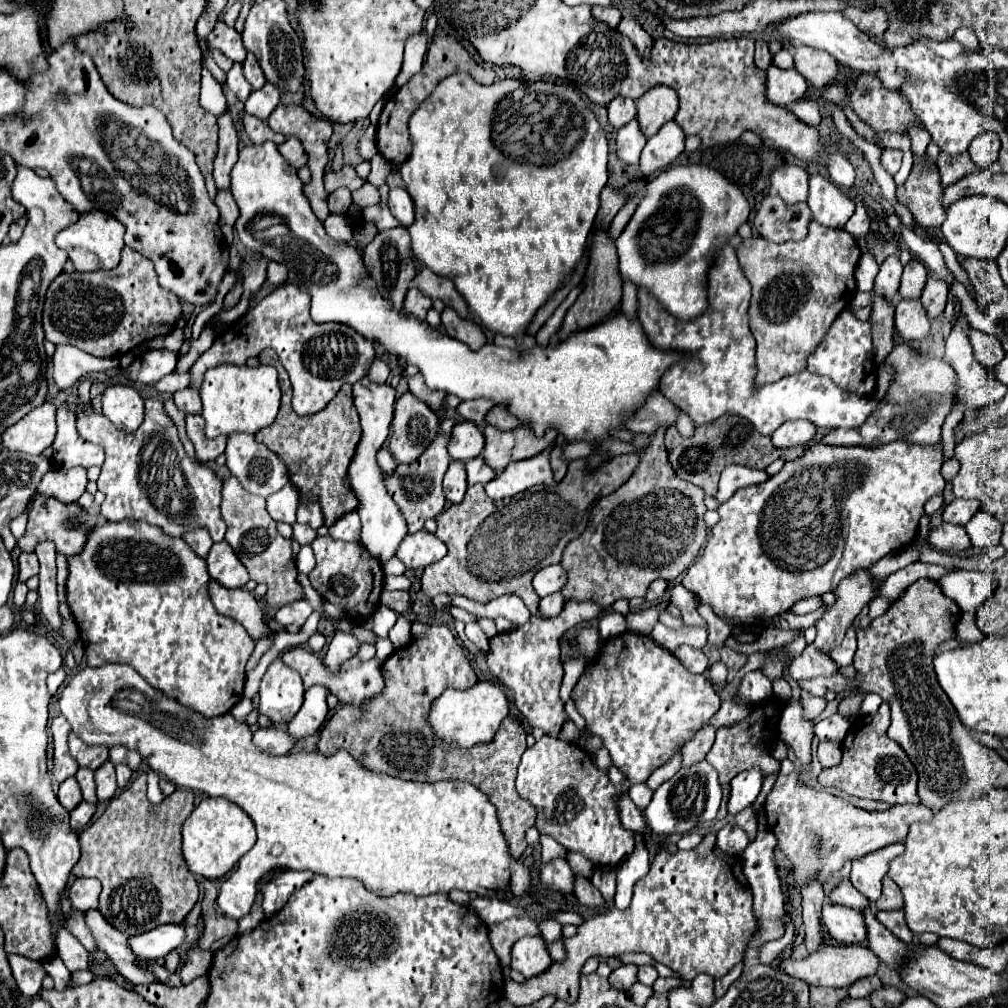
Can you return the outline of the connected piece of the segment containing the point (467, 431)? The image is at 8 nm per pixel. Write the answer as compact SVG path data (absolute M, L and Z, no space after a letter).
M460 421L452 429L448 451L456 461L470 461L478 457L484 449L484 435L472 421Z

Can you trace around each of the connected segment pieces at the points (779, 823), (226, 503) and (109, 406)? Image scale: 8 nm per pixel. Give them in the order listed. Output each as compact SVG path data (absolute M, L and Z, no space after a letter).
M784 759L778 781L772 793L766 797L766 817L768 829L776 835L778 847L794 863L795 892L801 895L804 879L816 871L820 881L838 871L844 861L872 853L890 843L898 843L906 837L908 827L916 821L930 821L932 811L918 805L894 805L882 813L868 813L858 807L852 807L848 801L816 791L810 785L800 783L800 775L794 769L794 763Z
M230 477L228 481L224 481L222 497L224 497L222 515L228 525L226 541L232 545L234 553L240 557L240 561L246 565L250 579L254 579L256 583L268 585L268 593L266 593L268 607L278 609L284 603L302 599L304 593L298 583L298 571L296 571L296 565L292 559L290 539L280 537L280 533L276 531L274 519L268 515L268 511L264 511L266 499L244 491L244 487L240 485L240 481L236 477Z
M112 385L102 393L102 413L118 429L132 433L144 419L144 399L128 385Z

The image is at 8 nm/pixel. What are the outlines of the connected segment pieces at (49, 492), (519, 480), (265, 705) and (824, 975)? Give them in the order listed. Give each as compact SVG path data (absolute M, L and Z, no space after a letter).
M74 467L72 471L52 469L42 477L36 493L30 499L34 499L36 495L46 495L62 503L76 503L80 495L86 491L86 483L86 469L82 467Z
M554 445L538 453L536 457L510 463L500 475L496 475L488 485L486 493L490 499L504 499L522 493L534 485L556 485L550 469L550 451Z
M278 657L268 667L260 683L258 711L264 713L272 723L288 723L302 707L302 701L304 701L302 677Z
M822 945L818 951L810 953L804 959L792 959L792 957L782 957L780 961L780 969L790 975L796 977L808 985L820 985L820 987L850 987L856 979L862 979L866 975L874 975L876 967L878 967L880 959L876 959L876 955L872 955L872 951L868 947L860 947L860 945Z

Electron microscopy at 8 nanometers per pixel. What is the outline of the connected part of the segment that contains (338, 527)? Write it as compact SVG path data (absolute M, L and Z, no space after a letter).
M356 511L344 515L330 527L330 537L336 537L340 541L358 541L360 539L360 519Z

